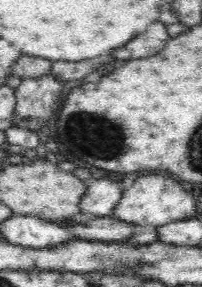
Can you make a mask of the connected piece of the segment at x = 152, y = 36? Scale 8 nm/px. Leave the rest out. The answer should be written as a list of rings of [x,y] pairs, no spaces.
[[[160,20],[149,25],[150,27],[148,27],[148,31],[144,31],[144,35],[138,35],[124,47],[118,47],[114,51],[114,59],[128,61],[128,59],[144,59],[148,55],[156,55],[164,47],[169,36],[165,24]]]

